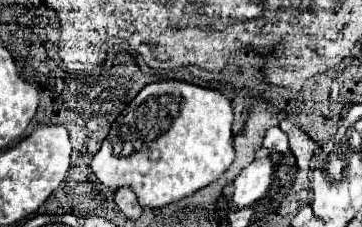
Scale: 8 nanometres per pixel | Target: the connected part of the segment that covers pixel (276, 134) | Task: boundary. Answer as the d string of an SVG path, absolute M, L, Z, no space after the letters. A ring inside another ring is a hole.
M279 126L269 128L265 138L263 138L263 148L279 152L279 154L287 154L289 152L289 142L287 142L287 134L283 134L283 130Z

